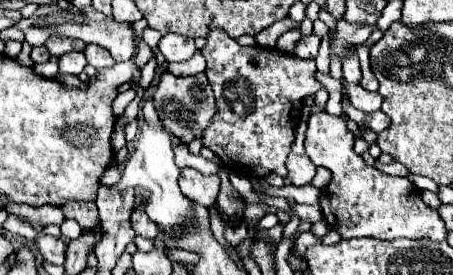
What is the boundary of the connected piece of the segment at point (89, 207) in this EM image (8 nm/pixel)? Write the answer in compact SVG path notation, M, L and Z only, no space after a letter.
M72 201L60 207L62 213L70 219L76 219L80 223L82 229L90 229L90 225L98 225L100 227L100 219L98 219L98 209L96 209L96 201Z

